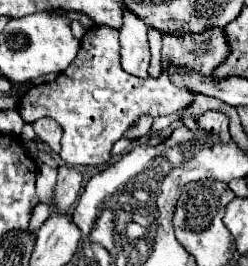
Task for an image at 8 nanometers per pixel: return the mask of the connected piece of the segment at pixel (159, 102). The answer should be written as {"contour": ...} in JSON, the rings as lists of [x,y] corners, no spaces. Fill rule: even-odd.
{"contour":[[[90,27],[82,37],[76,61],[52,83],[30,87],[18,101],[18,113],[24,123],[40,117],[56,119],[64,131],[60,157],[70,165],[102,165],[110,161],[112,145],[144,113],[152,117],[168,115],[188,107],[194,93],[178,89],[162,73],[158,79],[138,79],[120,67],[118,31],[110,27]]]}

